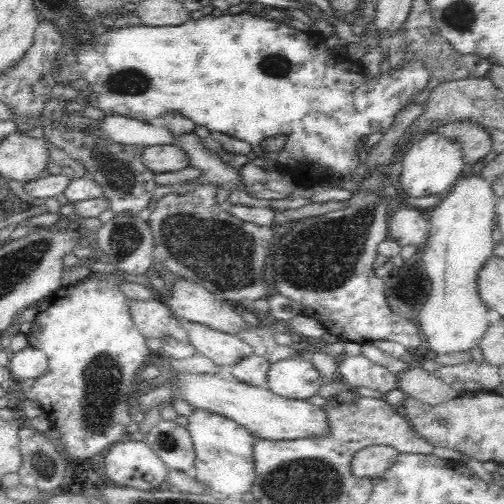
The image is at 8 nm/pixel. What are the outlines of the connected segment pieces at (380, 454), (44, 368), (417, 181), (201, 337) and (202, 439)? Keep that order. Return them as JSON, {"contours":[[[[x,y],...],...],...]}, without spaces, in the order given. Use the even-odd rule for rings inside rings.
{"contours":[[[[390,444],[363,448],[352,460],[352,474],[356,478],[366,476],[374,479],[382,476],[394,464],[399,452]]],[[[26,347],[11,354],[9,371],[15,385],[24,380],[34,380],[48,372],[49,362],[47,356],[34,347]]],[[[432,132],[423,136],[422,140],[419,140],[404,154],[398,181],[400,181],[402,191],[408,196],[414,198],[443,196],[456,182],[460,172],[467,168],[460,153],[460,143]]],[[[183,321],[181,327],[188,335],[187,342],[197,353],[210,358],[214,364],[226,370],[252,353],[252,347],[237,336],[188,321]]],[[[202,410],[192,412],[185,429],[188,429],[194,447],[195,462],[191,473],[204,492],[218,498],[240,498],[251,492],[257,473],[254,461],[257,438],[248,429]]]]}

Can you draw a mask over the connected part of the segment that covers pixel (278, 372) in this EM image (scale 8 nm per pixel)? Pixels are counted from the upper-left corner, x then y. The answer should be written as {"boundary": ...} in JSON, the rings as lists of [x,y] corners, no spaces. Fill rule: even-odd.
{"boundary":[[[289,354],[284,360],[271,363],[265,386],[275,396],[286,400],[304,400],[320,389],[320,375],[310,358]]]}

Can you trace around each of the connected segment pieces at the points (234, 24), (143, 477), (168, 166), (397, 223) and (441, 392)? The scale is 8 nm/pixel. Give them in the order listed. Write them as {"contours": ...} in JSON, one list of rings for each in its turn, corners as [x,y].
{"contours":[[[[245,10],[238,14],[228,13],[219,17],[210,14],[206,11],[200,19],[190,19],[181,25],[164,25],[164,26],[148,26],[134,20],[134,24],[124,24],[124,26],[108,27],[108,30],[100,30],[89,39],[84,40],[84,44],[78,44],[74,52],[68,52],[68,56],[62,60],[62,66],[58,68],[57,80],[60,84],[76,82],[76,80],[86,80],[90,86],[90,94],[86,96],[86,106],[94,106],[102,110],[104,116],[125,116],[132,117],[136,120],[143,121],[162,121],[166,113],[180,113],[184,118],[191,120],[196,126],[204,126],[209,132],[223,132],[228,136],[240,138],[244,142],[248,142],[252,146],[253,152],[257,156],[265,156],[266,153],[260,147],[260,142],[264,138],[276,136],[276,134],[288,134],[285,153],[281,155],[270,154],[266,155],[270,160],[275,160],[282,164],[282,169],[287,170],[287,165],[294,166],[294,162],[306,162],[306,166],[316,166],[316,168],[333,168],[336,172],[345,173],[356,170],[356,165],[359,162],[359,152],[356,144],[360,142],[361,136],[369,136],[373,132],[385,133],[395,118],[394,114],[400,108],[408,107],[408,102],[412,98],[412,94],[416,94],[418,90],[422,90],[428,83],[428,69],[412,60],[408,66],[402,67],[400,70],[393,69],[389,75],[377,72],[372,66],[367,66],[361,62],[354,62],[348,58],[344,58],[338,64],[337,56],[333,53],[334,50],[326,48],[323,42],[312,42],[307,36],[308,31],[301,31],[294,27],[288,27],[272,21],[271,17],[263,13],[257,13],[250,10]]],[[[143,440],[116,442],[109,446],[104,455],[107,480],[118,486],[151,491],[158,488],[168,474],[162,460]]],[[[178,145],[144,147],[141,161],[154,174],[178,172],[189,165],[187,154]]],[[[395,206],[390,212],[387,222],[386,239],[396,241],[398,246],[417,247],[426,242],[429,219],[427,213],[413,206]]],[[[418,362],[399,375],[398,389],[406,398],[412,398],[429,406],[440,406],[466,394],[465,390],[454,390],[450,385],[442,383],[436,373],[424,370]]]]}

